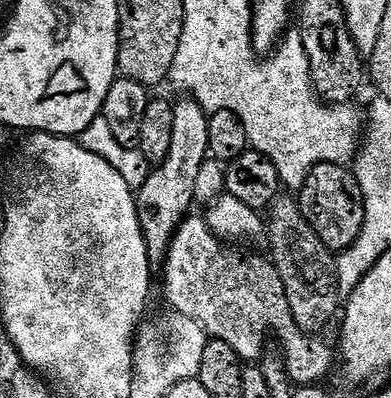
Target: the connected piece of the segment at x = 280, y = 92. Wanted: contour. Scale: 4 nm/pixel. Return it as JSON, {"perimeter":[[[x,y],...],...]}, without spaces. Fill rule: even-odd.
{"perimeter":[[[301,31],[285,33],[273,53],[273,61],[274,64],[266,64],[262,72],[250,72],[250,76],[246,76],[246,92],[202,92],[202,96],[214,96],[214,100],[218,100],[218,111],[231,111],[240,120],[249,147],[270,160],[283,189],[297,194],[302,191],[308,174],[318,164],[349,165],[353,161],[364,135],[364,116],[353,108],[353,103],[327,102],[320,98],[310,72],[310,57],[302,45]]]}

